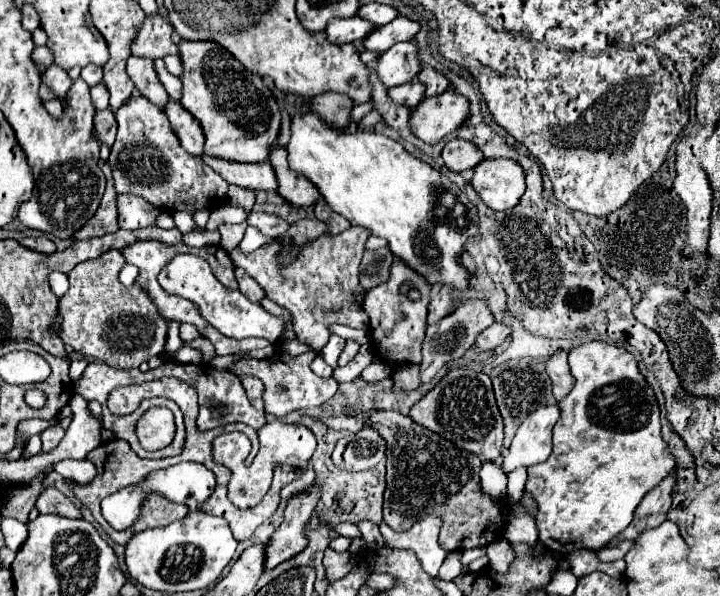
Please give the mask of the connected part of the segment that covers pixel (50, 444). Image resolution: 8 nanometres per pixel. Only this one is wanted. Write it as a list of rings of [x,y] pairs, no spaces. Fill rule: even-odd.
[[[54,425],[46,431],[42,431],[42,451],[52,451],[64,437],[64,429],[60,425]]]

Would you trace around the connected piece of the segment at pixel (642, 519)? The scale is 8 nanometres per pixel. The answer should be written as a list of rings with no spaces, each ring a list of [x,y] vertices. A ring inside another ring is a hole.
[[[676,467],[652,491],[646,493],[644,501],[638,505],[638,509],[634,513],[632,525],[628,525],[628,529],[624,529],[624,533],[614,537],[609,542],[608,547],[614,547],[626,539],[636,539],[644,529],[660,525],[666,519],[668,509],[672,505],[674,485],[676,485]]]

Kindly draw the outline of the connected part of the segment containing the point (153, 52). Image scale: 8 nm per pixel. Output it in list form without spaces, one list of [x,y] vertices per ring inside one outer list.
[[[158,13],[148,15],[140,25],[140,29],[136,31],[136,37],[132,41],[132,55],[160,59],[174,53],[176,53],[176,41],[172,25],[166,23]]]

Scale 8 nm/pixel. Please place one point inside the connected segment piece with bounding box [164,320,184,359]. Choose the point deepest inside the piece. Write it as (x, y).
(174, 342)

